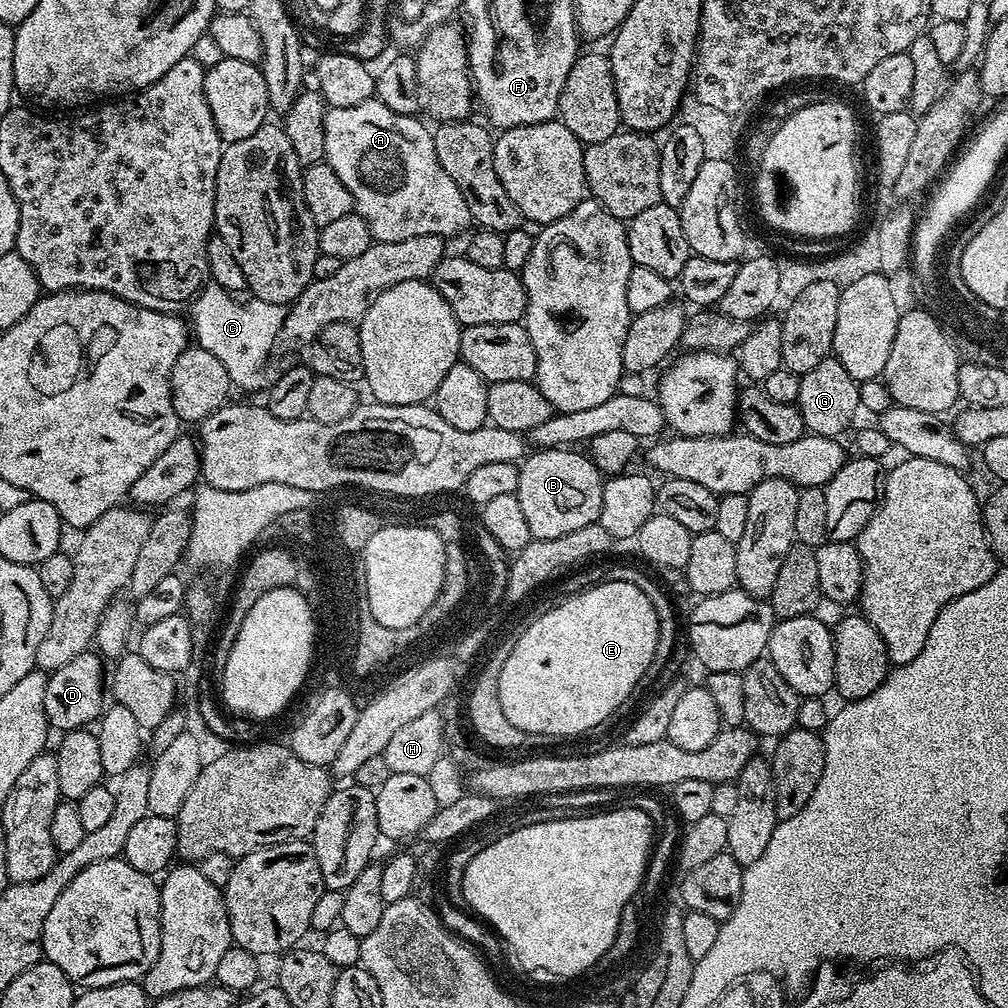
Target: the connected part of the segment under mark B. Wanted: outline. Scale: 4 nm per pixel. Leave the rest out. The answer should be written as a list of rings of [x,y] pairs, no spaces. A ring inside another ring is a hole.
[[[545,448],[533,451],[524,457],[519,465],[520,477],[516,487],[516,497],[526,514],[526,523],[530,525],[533,540],[561,538],[584,526],[597,523],[602,510],[602,490],[605,477],[596,469],[587,455],[572,448]]]

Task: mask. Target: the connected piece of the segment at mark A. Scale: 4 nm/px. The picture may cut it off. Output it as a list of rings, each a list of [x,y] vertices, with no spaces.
[[[373,98],[366,102],[358,102],[358,106],[328,108],[324,114],[324,133],[326,134],[324,160],[332,167],[334,174],[338,174],[338,178],[342,178],[346,190],[350,190],[354,211],[370,226],[373,241],[402,242],[405,238],[418,238],[418,234],[434,234],[435,236],[451,238],[451,236],[458,235],[459,232],[465,231],[464,233],[467,233],[469,231],[468,224],[471,225],[473,219],[466,206],[466,198],[462,198],[462,190],[458,190],[458,186],[454,186],[454,178],[450,178],[450,174],[446,174],[446,170],[442,170],[442,166],[438,162],[438,154],[434,154],[432,132],[420,121],[420,118],[398,114],[394,110],[390,110],[390,106],[386,106],[381,100]]]

